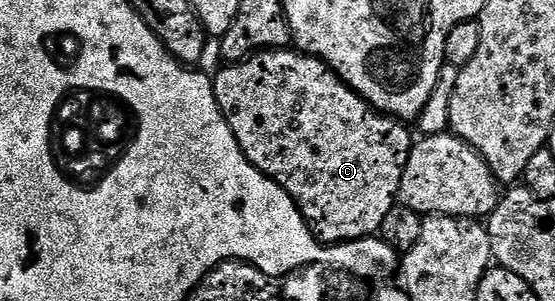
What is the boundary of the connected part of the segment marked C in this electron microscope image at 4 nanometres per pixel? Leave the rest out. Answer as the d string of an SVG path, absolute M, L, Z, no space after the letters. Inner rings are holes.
M295 49L258 51L242 63L229 63L221 68L221 71L212 79L212 88L216 94L220 111L224 115L224 120L230 125L242 153L266 178L274 180L296 202L300 216L308 224L313 235L325 245L352 243L356 239L375 236L379 232L386 213L390 213L390 209L397 206L398 203L402 173L406 169L406 161L410 157L414 142L414 135L404 128L407 126L401 120L393 119L392 116L385 115L384 112L371 107L357 91L343 83L326 63L321 59L315 59L313 55L305 55L302 51Z

